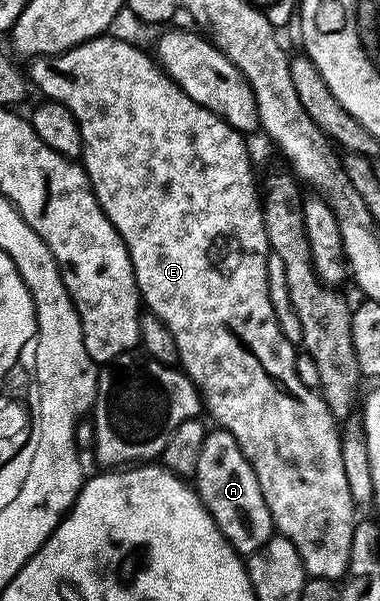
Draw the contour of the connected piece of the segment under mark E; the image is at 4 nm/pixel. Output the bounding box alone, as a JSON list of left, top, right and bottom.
[26,36,356,580]

